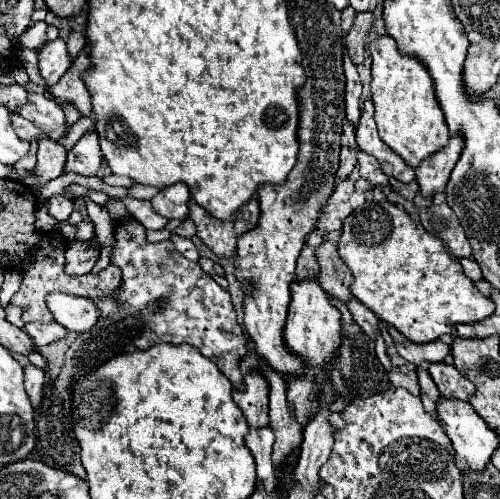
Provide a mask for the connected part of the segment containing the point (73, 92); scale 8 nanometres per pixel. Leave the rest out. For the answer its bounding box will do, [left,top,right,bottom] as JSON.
[51,48,93,116]

